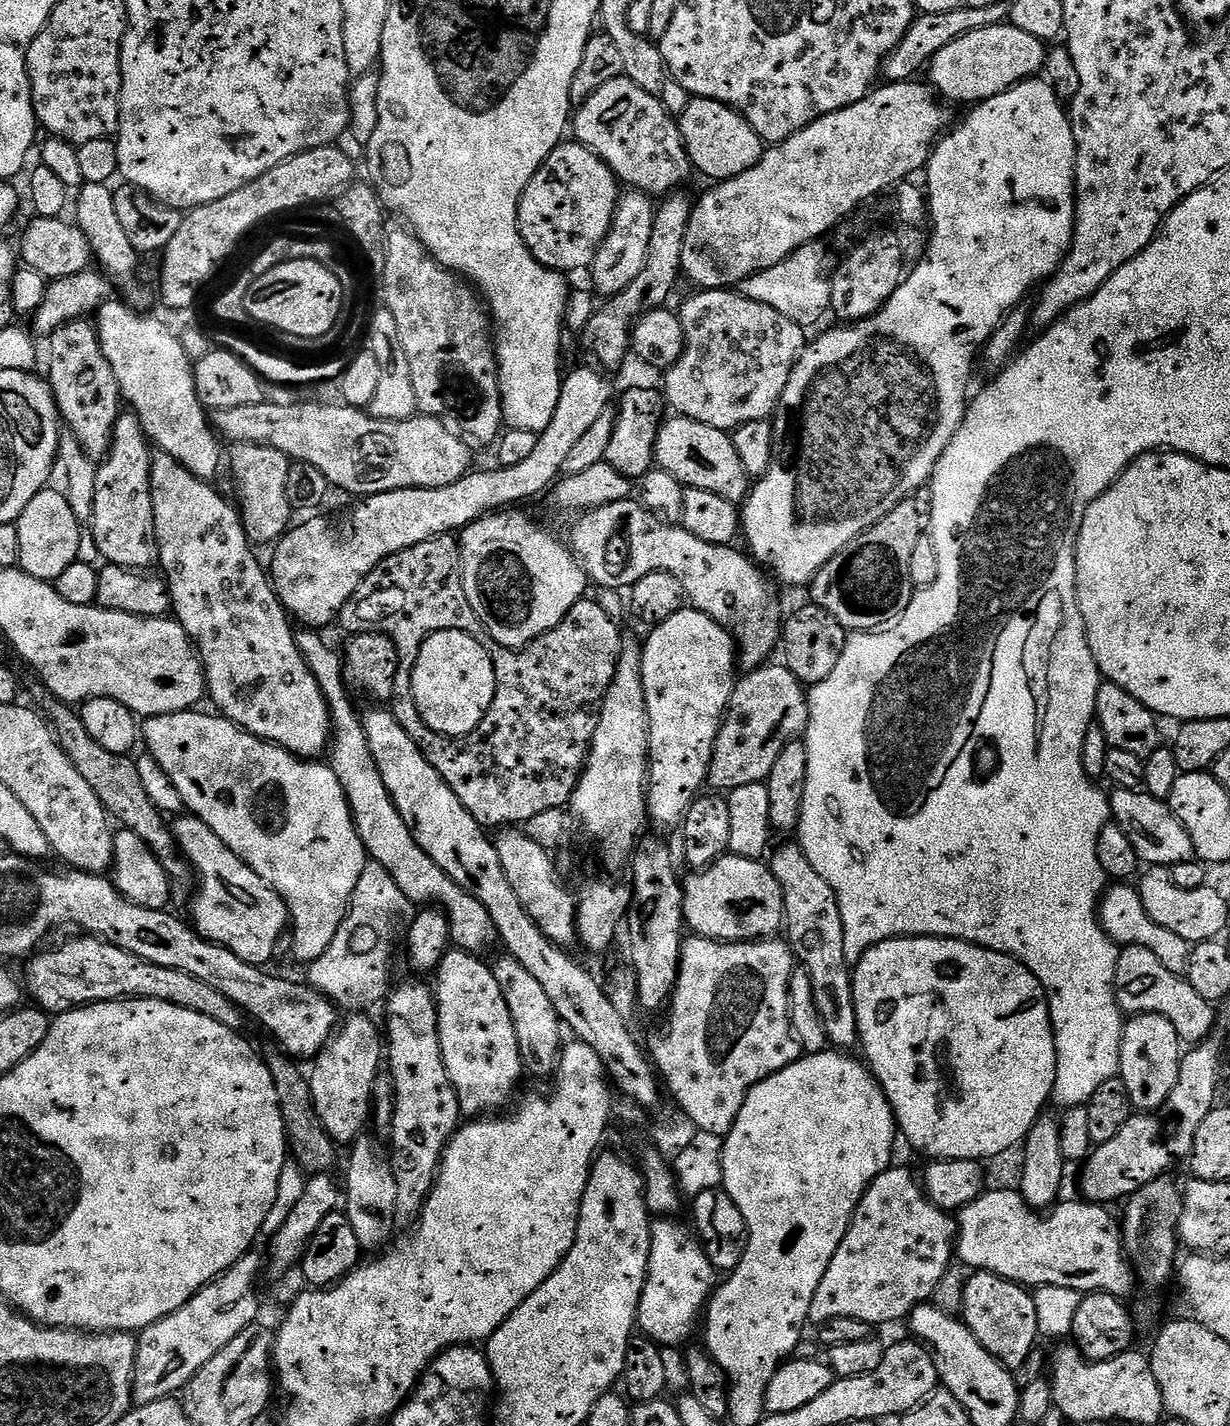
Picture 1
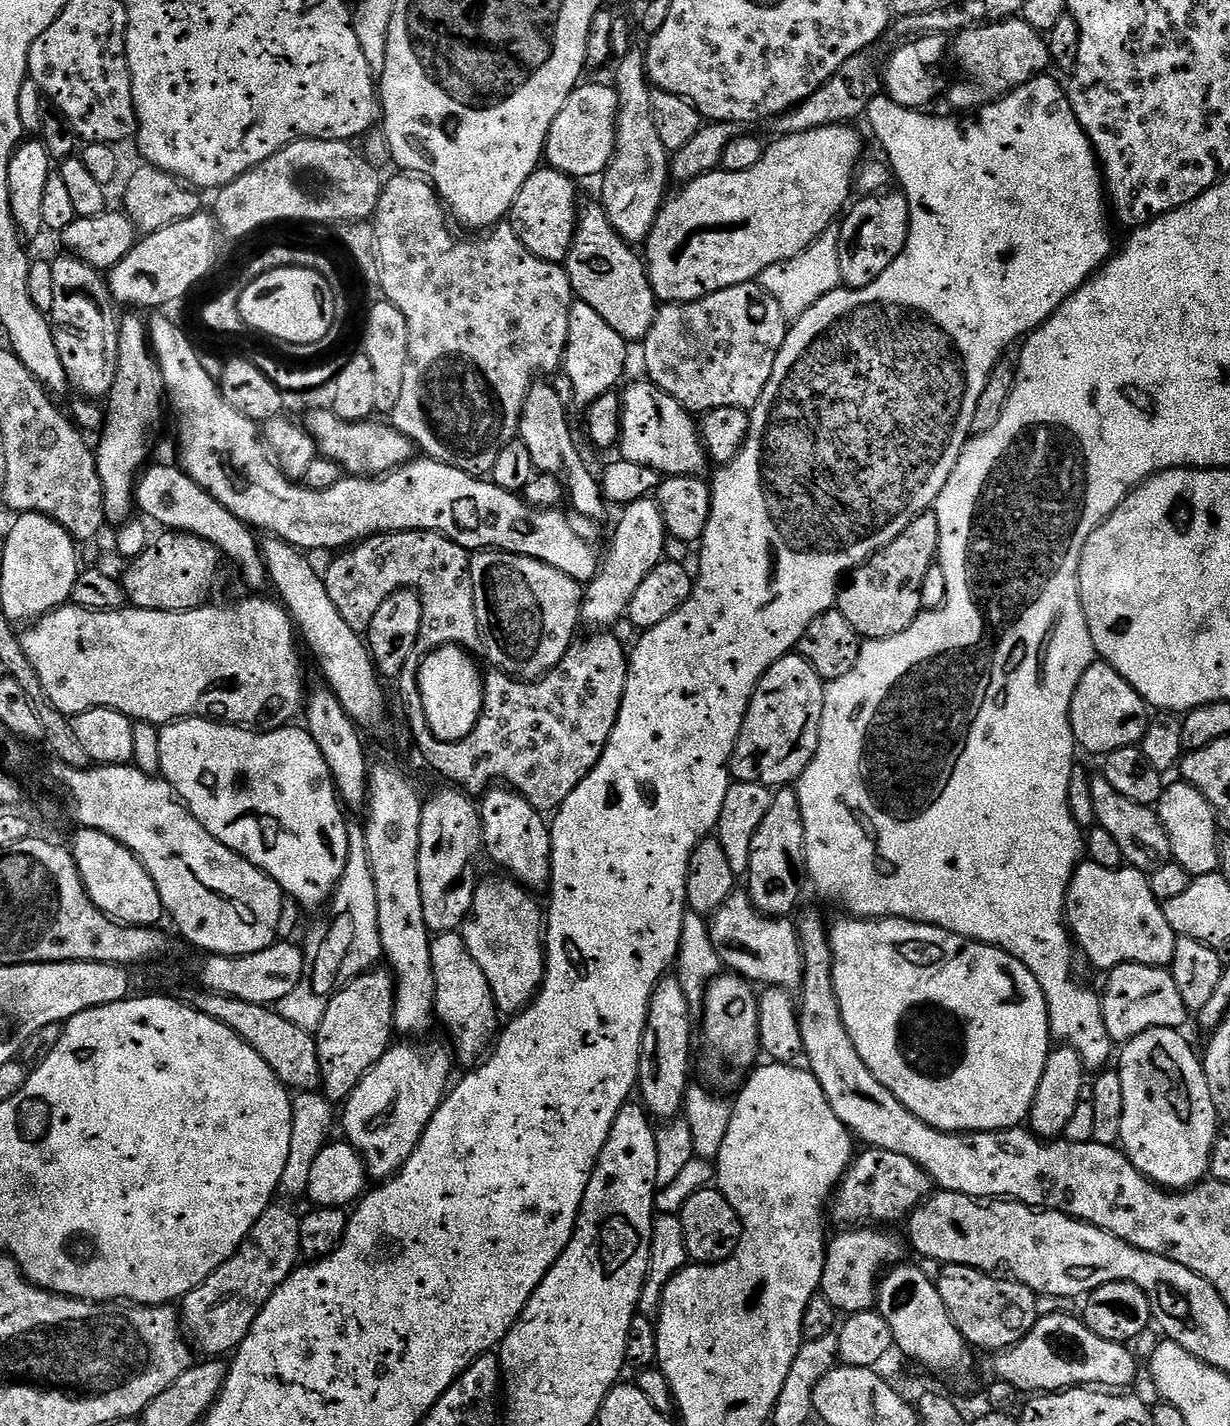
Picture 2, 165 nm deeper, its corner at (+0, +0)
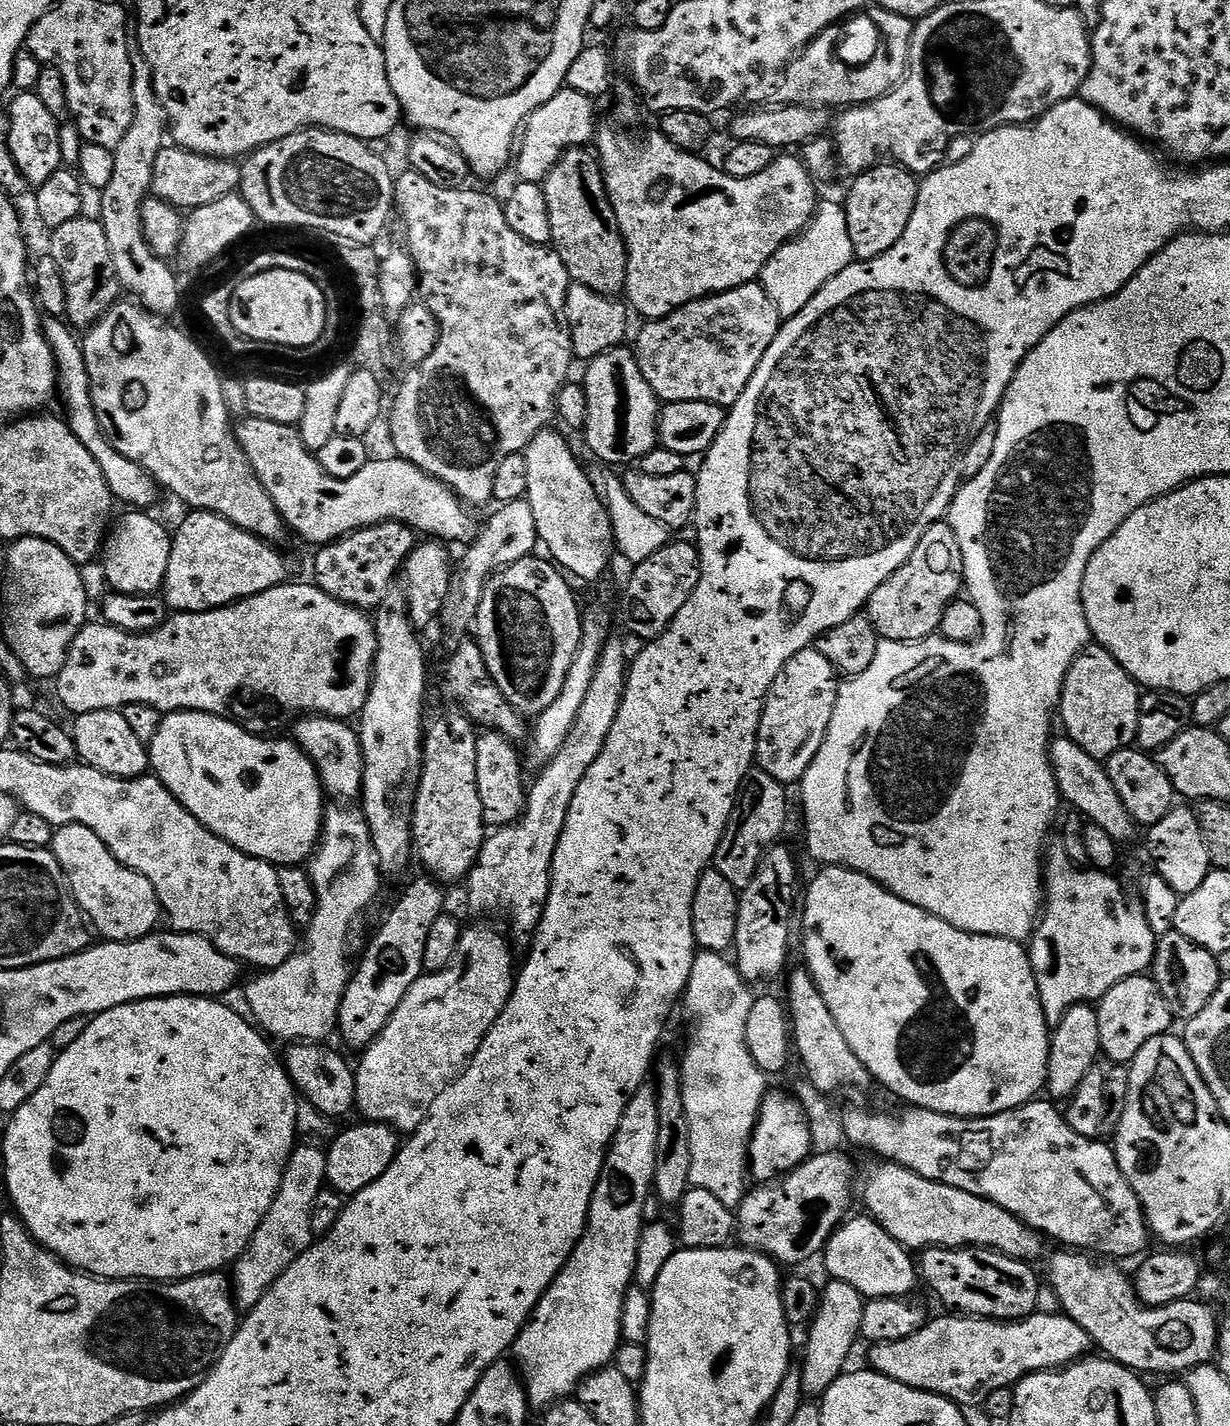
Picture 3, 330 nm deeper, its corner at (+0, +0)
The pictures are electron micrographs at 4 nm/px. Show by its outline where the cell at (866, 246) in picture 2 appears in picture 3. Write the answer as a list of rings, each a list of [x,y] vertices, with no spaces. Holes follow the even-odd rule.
[[[882,164],[859,173],[853,179],[856,181],[848,192],[848,200],[843,201],[852,255],[860,262],[886,254],[886,250],[890,250],[894,242],[906,234],[906,226],[910,222],[910,214],[914,214],[918,198],[920,186],[917,177],[912,177],[904,169],[907,167]]]

